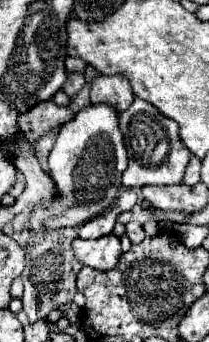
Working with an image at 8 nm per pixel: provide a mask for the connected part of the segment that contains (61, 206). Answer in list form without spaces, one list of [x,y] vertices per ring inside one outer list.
[[[110,105],[84,107],[70,123],[60,129],[48,157],[48,173],[56,185],[56,193],[60,195],[60,199],[34,205],[28,219],[28,229],[32,233],[56,231],[62,227],[82,225],[102,215],[116,201],[126,165],[128,153],[124,147],[122,131],[118,129],[118,113],[114,113]]]

